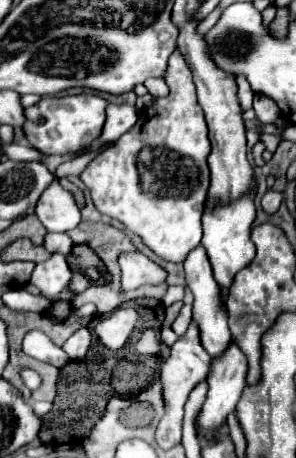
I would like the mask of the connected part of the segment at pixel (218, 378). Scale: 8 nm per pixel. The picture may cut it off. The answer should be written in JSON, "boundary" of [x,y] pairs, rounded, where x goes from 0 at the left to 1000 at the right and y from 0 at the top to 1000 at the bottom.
{"boundary":[[[784,751],[757,777],[743,777],[716,790],[716,812],[703,821],[703,838],[709,838],[703,865],[682,886],[682,900],[662,913],[669,948],[689,952],[696,961],[736,961],[736,934],[764,921],[764,908],[797,891],[797,882],[818,865],[818,852],[831,843],[831,808],[838,808],[831,777],[811,769],[811,760],[797,751]]]}

